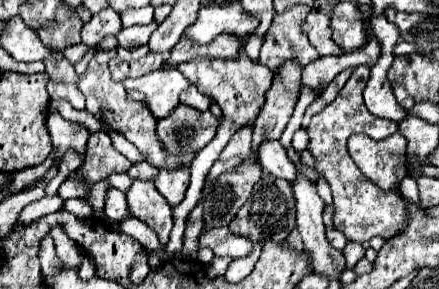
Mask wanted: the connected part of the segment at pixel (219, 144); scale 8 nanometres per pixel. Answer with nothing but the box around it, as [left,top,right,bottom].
[166,52,272,258]

